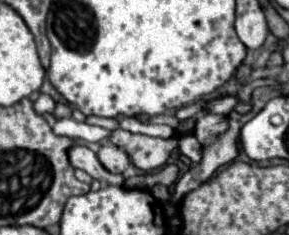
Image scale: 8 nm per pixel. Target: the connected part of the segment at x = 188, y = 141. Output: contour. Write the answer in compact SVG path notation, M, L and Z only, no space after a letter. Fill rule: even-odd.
M184 134L177 138L177 147L181 154L187 156L191 160L192 164L196 165L201 161L204 148L194 134Z

